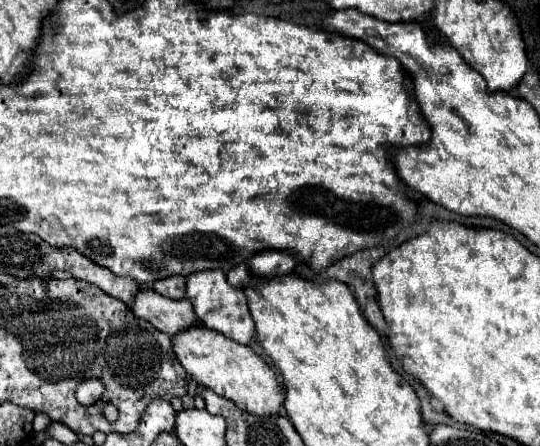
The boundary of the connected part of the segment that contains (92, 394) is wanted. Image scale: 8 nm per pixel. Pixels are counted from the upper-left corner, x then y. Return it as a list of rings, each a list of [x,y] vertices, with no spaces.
[[[90,377],[90,379],[86,379],[78,385],[76,393],[80,393],[80,403],[82,405],[92,405],[104,395],[104,383],[98,377]]]

